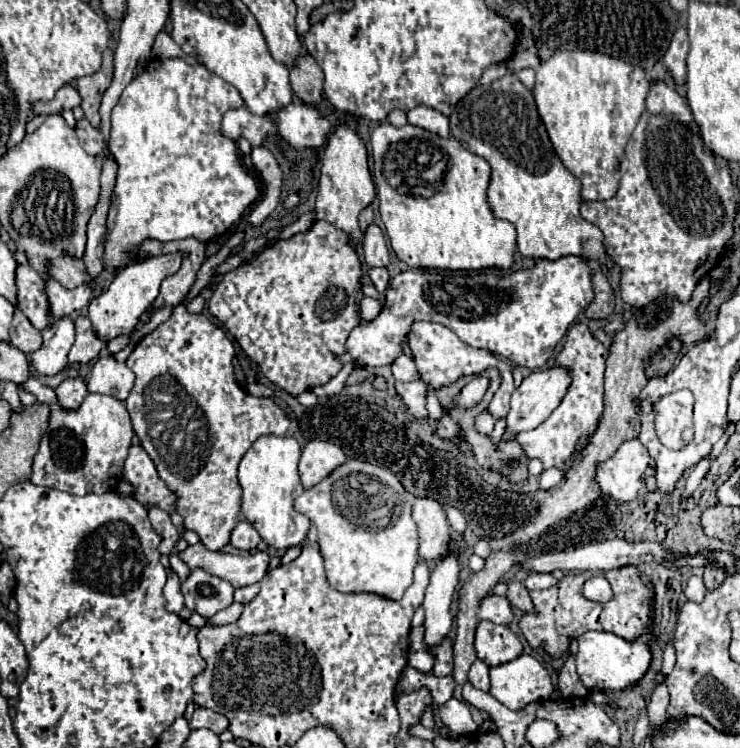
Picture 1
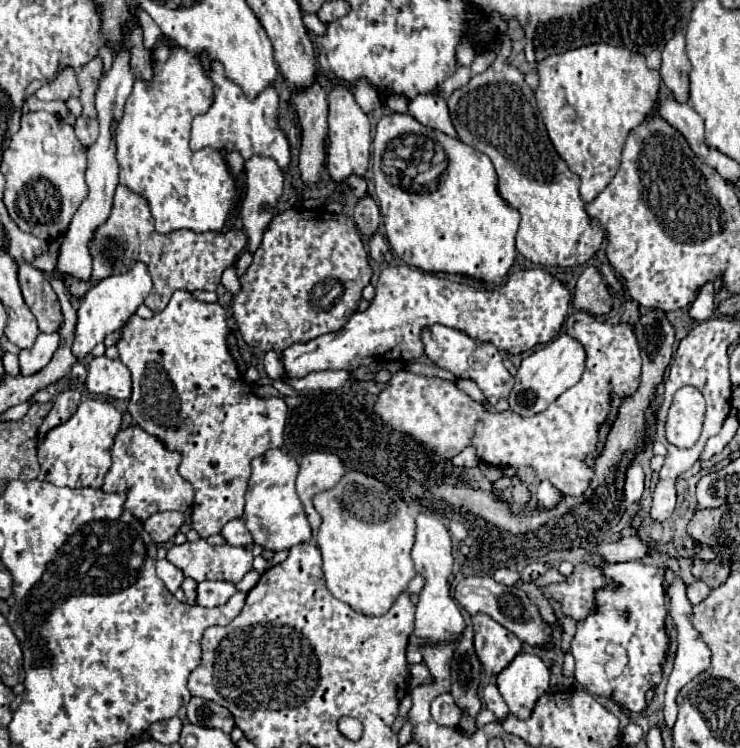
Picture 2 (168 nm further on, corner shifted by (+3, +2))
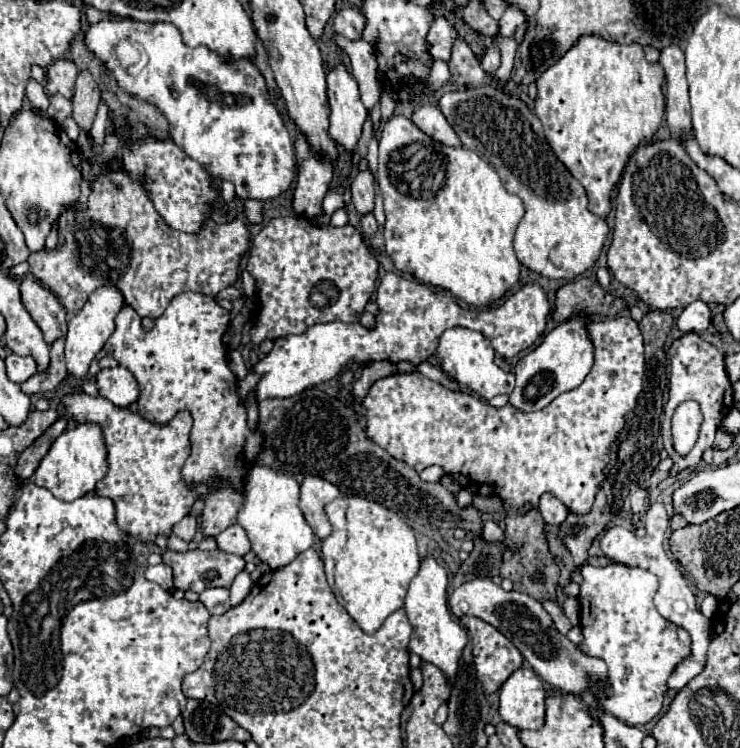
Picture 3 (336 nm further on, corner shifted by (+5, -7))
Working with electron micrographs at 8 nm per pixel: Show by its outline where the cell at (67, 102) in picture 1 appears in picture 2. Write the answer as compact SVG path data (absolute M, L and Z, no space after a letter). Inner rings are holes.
M64 67L52 81L44 83L38 91L36 97L42 101L68 101L70 97L78 97L80 95L80 87L76 81L76 71L72 67Z

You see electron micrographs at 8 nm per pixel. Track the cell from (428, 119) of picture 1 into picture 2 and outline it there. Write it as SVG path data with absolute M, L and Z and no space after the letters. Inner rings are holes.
M420 95L420 97L410 101L408 111L422 125L426 125L430 129L438 129L438 131L446 133L448 137L456 137L456 131L452 127L444 97L440 97L440 95Z

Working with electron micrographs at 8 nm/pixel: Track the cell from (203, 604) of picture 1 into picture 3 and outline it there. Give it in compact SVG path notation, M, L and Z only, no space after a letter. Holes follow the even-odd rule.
M206 588L200 594L200 602L210 610L210 614L224 614L230 608L230 590L228 588Z

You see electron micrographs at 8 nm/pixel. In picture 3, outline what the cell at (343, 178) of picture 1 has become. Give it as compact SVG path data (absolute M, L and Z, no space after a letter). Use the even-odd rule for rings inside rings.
M336 66L328 72L328 104L330 104L330 138L342 148L342 152L354 154L362 126L368 118L368 110L360 102L358 84L346 72L346 66Z

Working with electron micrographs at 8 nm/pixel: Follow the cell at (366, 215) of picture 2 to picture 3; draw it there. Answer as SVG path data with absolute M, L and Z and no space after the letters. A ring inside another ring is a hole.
M358 172L356 178L352 180L352 202L358 210L360 216L370 214L374 210L374 186L372 186L372 174L366 172Z

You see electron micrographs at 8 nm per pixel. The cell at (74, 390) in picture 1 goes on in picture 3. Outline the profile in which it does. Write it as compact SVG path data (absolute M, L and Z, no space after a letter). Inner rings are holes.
M64 416L58 418L58 420L56 420L56 422L54 422L32 446L28 446L28 448L20 454L18 466L16 466L18 478L26 478L26 480L32 478L32 474L34 474L34 470L38 468L40 460L46 456L50 444L66 430L66 426L68 426L68 420L66 420Z

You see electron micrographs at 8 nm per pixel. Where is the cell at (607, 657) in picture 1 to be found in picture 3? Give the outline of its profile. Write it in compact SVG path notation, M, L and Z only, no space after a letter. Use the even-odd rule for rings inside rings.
M614 562L604 568L584 564L580 574L584 578L578 594L584 640L578 648L608 664L608 688L596 692L596 698L604 712L630 726L644 726L662 710L666 680L674 666L690 654L690 636L684 630L684 636L678 638L678 626L658 614L652 602L658 578L648 570Z

